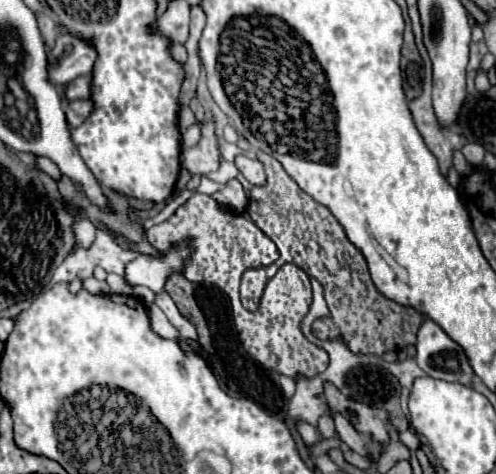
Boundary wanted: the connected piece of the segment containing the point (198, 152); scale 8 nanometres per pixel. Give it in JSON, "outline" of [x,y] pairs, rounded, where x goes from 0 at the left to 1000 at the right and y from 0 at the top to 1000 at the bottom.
{"outline":[[[415,259],[407,268],[407,293],[395,310],[367,319],[367,348],[383,365],[399,365],[399,369],[419,369],[419,365],[440,357],[440,348],[444,348],[444,340],[440,340],[440,297],[435,297],[427,259]]]}

